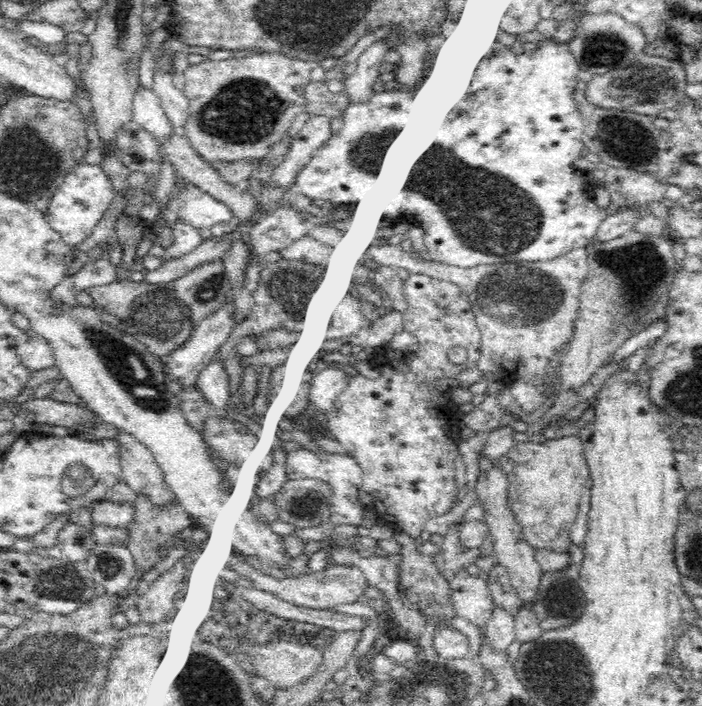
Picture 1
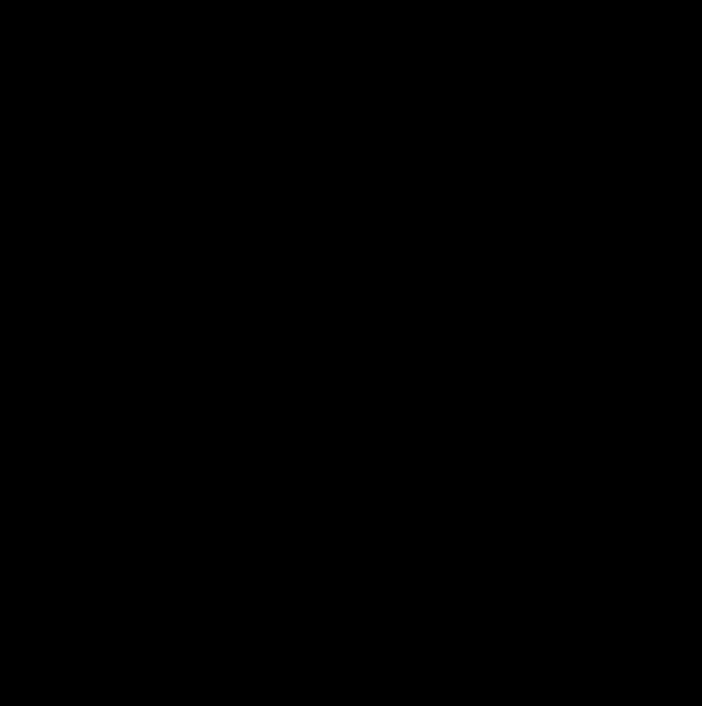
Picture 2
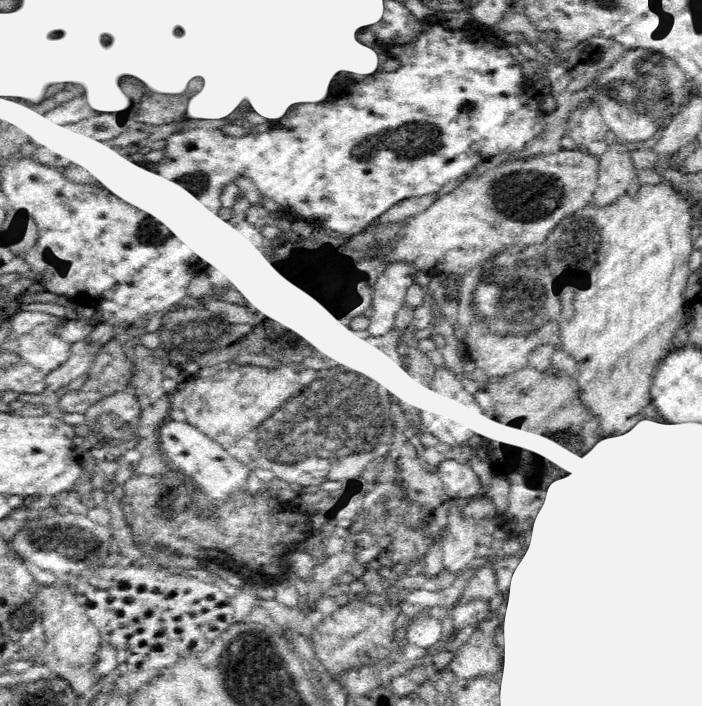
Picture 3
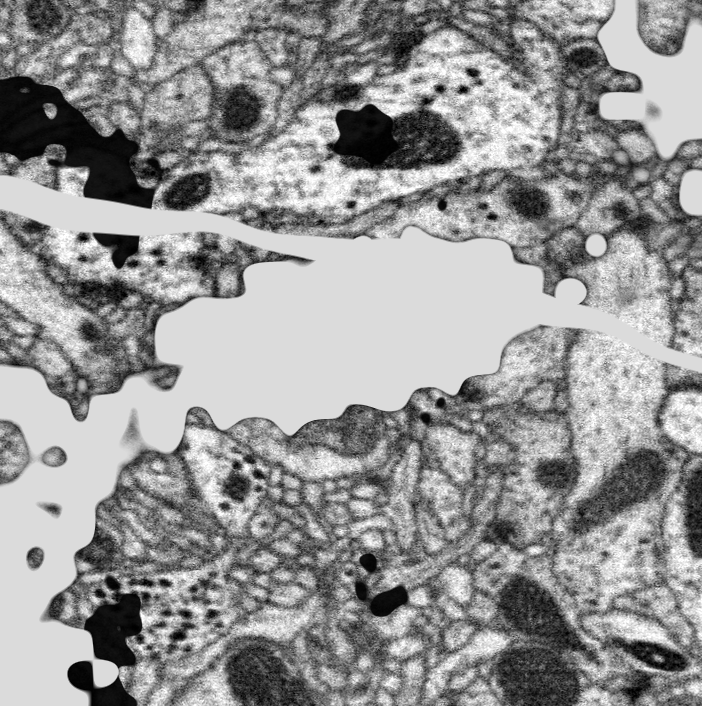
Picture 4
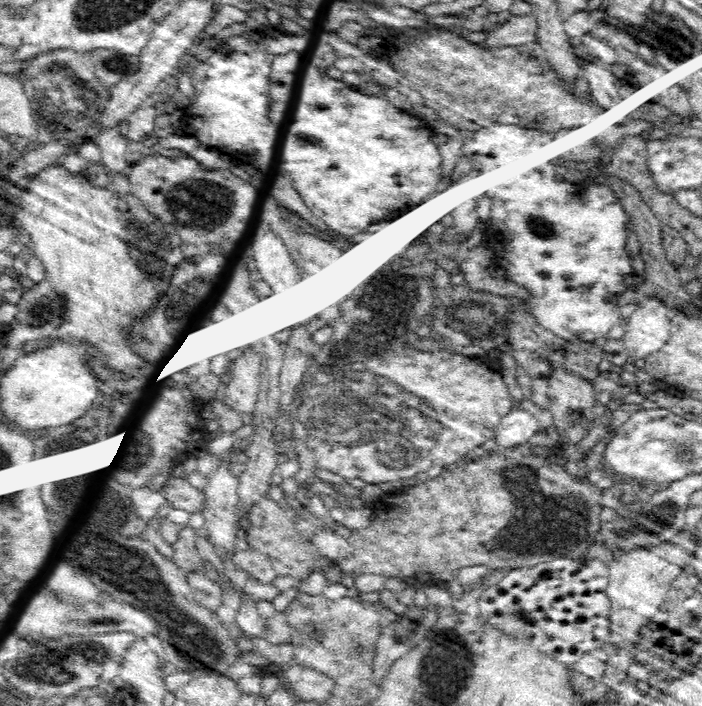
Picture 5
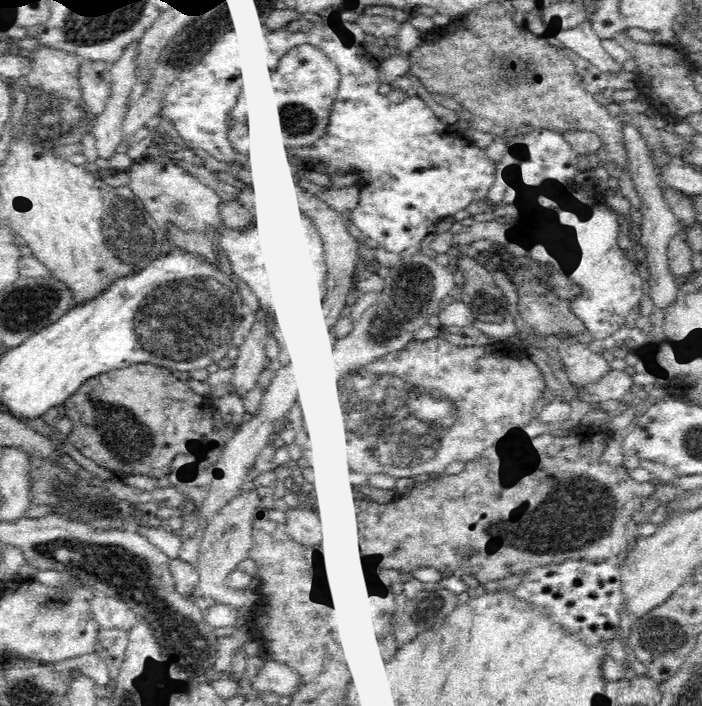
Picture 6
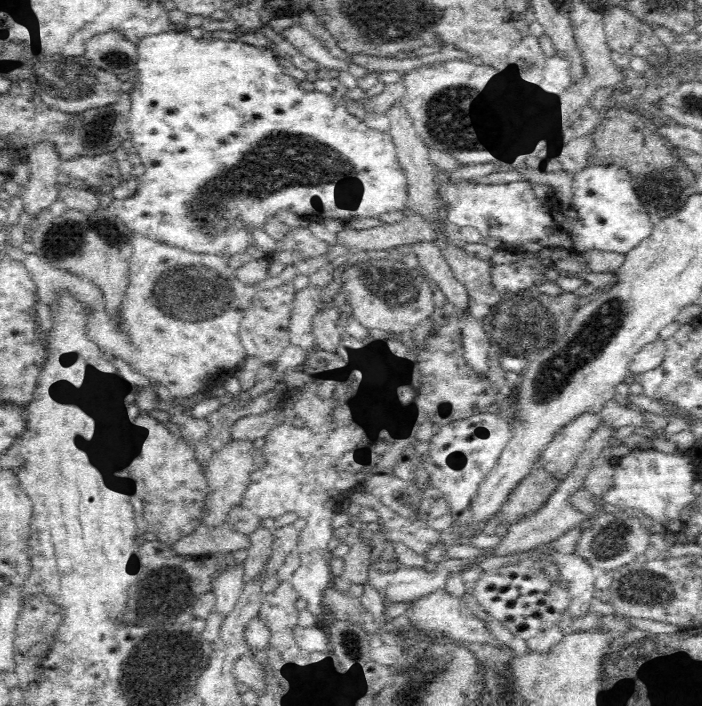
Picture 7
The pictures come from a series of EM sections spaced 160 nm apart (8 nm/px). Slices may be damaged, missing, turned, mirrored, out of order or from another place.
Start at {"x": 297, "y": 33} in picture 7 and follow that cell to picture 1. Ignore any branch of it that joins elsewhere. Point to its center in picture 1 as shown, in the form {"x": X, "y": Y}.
{"x": 359, "y": 87}

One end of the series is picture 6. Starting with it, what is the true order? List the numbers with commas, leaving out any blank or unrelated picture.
6, 5, 3, 4, 7, 1

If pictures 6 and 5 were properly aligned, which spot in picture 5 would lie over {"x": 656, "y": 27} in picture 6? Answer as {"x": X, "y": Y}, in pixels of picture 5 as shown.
{"x": 632, "y": 25}

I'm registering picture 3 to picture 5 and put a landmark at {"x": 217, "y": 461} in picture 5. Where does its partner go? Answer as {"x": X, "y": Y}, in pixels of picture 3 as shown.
{"x": 463, "y": 470}

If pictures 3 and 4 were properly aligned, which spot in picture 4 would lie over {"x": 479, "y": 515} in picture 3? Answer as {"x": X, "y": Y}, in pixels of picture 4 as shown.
{"x": 479, "y": 524}

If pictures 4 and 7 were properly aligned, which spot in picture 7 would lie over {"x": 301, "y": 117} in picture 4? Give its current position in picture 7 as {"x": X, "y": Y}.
{"x": 402, "y": 126}

